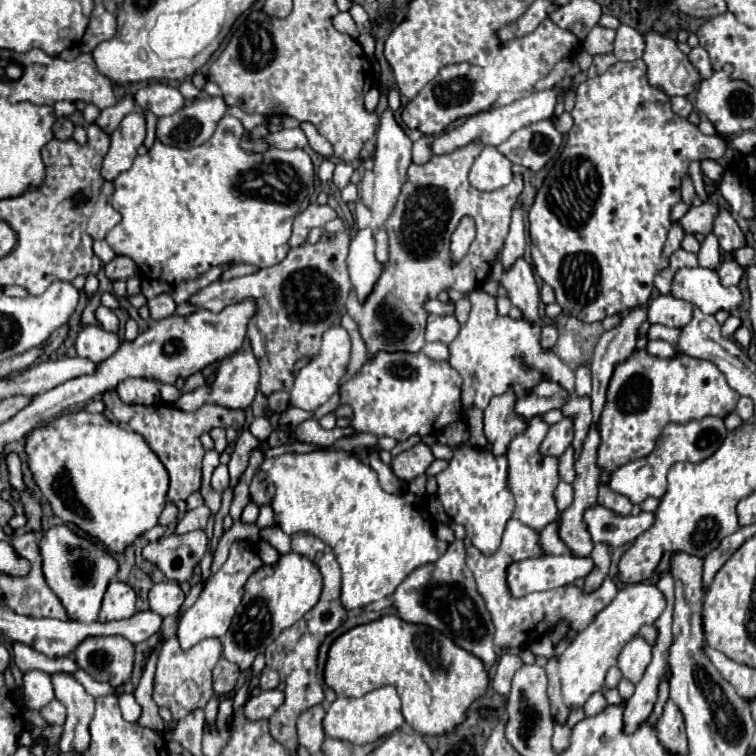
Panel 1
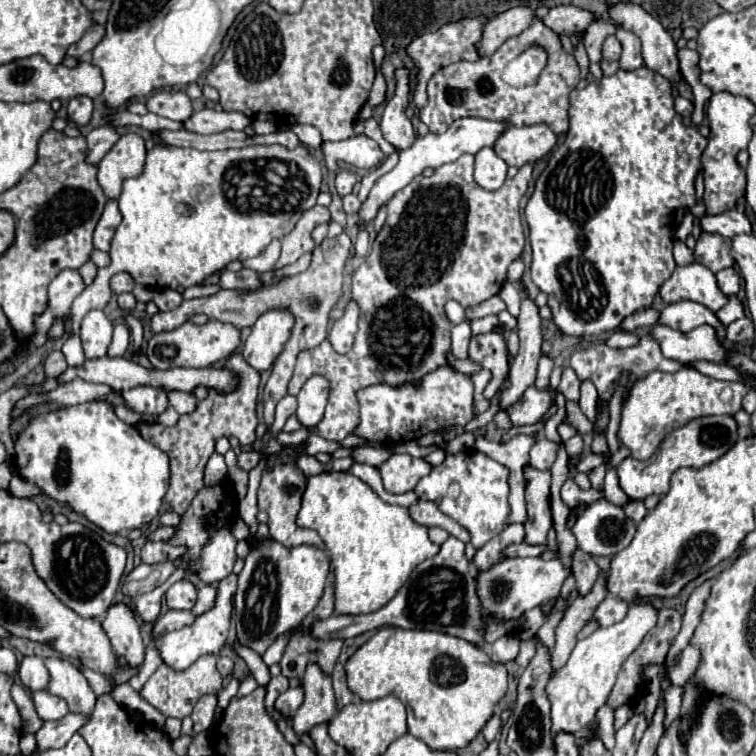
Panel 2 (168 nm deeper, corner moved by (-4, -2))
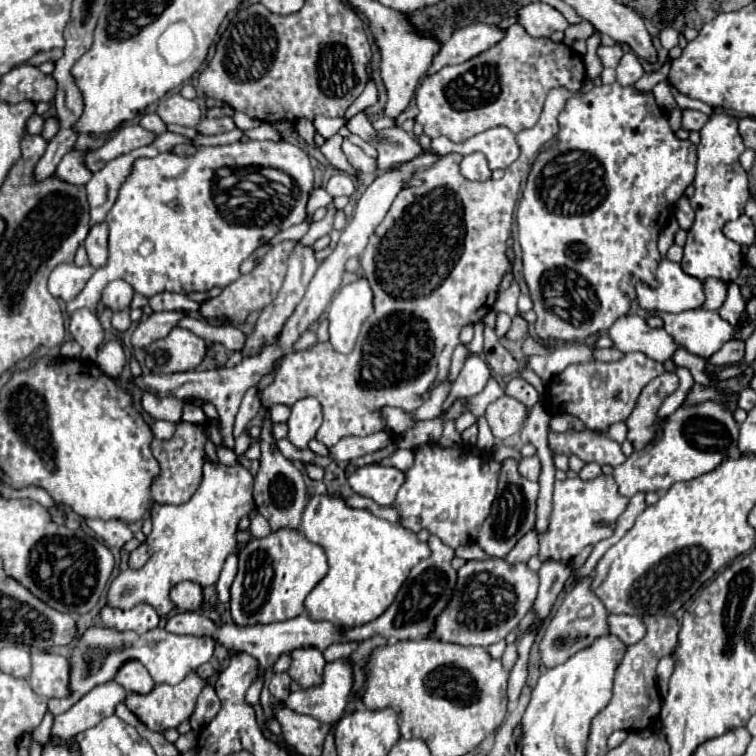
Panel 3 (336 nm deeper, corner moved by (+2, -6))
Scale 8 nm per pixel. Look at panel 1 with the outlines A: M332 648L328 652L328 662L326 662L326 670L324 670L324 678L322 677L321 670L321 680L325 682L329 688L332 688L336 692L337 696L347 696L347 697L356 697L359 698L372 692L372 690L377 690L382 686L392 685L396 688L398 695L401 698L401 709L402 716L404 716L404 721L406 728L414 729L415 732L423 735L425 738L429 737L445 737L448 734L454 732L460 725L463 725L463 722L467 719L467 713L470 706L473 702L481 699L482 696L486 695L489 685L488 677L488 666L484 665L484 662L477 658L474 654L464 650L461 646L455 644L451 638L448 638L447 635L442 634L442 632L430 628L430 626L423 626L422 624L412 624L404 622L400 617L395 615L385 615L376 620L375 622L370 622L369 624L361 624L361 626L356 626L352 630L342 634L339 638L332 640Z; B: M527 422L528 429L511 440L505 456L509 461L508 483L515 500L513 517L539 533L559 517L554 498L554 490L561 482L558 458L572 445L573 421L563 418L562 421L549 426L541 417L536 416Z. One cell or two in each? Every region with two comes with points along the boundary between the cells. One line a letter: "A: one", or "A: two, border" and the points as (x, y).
A: one
B: two, border (549, 426), (538, 448), (544, 456), (555, 456), (557, 458)

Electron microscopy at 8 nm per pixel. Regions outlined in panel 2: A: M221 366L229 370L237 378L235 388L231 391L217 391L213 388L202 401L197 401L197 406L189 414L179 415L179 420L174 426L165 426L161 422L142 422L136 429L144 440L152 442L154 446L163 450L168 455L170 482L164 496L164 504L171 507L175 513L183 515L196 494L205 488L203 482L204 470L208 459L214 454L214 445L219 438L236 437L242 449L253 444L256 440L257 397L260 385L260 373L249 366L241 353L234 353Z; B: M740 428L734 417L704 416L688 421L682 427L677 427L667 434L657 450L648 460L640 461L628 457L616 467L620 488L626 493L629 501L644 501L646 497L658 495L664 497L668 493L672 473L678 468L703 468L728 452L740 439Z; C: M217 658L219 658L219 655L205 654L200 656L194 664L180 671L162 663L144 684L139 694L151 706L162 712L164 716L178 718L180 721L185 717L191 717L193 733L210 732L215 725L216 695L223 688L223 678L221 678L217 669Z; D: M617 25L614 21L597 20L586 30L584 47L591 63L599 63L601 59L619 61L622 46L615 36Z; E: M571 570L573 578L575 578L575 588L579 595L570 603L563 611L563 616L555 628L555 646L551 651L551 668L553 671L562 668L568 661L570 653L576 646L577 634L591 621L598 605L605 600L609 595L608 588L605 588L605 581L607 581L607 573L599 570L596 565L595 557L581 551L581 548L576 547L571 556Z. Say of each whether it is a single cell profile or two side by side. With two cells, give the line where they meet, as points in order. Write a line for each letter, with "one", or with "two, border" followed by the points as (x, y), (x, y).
A: one
B: one
C: two, border (215, 695), (204, 695), (193, 706), (191, 716)
D: two, border (614, 35), (609, 35), (601, 44), (600, 55), (602, 58)
E: two, border (599, 570), (589, 589), (579, 595)

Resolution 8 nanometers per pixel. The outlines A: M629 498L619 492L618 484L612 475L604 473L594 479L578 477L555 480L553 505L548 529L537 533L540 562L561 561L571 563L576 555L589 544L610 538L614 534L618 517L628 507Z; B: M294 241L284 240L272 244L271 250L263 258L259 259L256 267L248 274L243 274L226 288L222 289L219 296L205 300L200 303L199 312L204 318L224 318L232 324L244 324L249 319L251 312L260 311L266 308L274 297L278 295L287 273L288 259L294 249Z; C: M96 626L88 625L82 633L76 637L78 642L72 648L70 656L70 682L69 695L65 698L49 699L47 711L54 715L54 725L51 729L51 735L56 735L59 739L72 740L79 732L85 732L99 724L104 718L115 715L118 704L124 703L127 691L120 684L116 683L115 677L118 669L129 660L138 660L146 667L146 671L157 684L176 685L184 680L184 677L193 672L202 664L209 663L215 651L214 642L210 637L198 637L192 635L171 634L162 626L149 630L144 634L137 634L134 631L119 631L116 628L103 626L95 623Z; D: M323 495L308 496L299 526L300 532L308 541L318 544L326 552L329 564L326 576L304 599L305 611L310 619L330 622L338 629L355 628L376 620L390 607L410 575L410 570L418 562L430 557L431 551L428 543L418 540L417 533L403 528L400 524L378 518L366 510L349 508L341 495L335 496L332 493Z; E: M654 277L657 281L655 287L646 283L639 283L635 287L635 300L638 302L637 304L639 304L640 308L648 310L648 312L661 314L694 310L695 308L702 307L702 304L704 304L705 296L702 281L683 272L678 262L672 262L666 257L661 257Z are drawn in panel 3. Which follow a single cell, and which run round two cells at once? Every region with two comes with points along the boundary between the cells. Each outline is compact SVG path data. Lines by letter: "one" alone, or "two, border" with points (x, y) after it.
A: one
B: one
C: two, border (114, 681), (110, 680), (96, 685), (68, 709), (55, 716)
D: one
E: one

